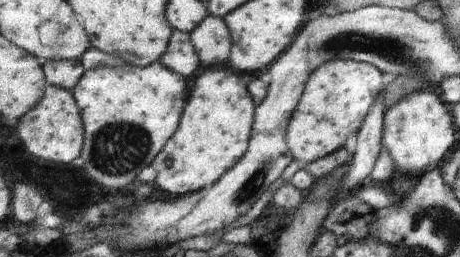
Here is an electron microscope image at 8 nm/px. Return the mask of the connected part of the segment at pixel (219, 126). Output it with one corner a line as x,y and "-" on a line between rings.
212,67
212,70
198,76
193,83
190,101
186,103
186,111
181,117
174,139
168,141
166,149
154,161
154,169
158,171
155,181
157,188
170,191
172,195
188,195
216,184
249,151
256,111
257,106
247,88
246,80
239,77
238,73
230,71
230,68

